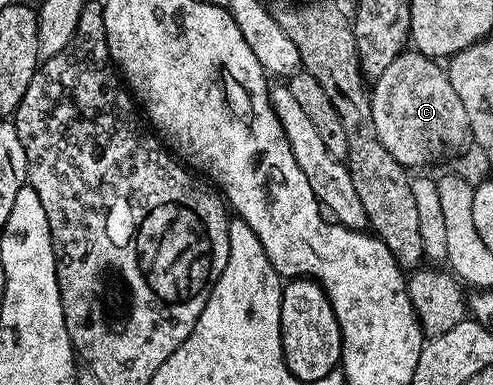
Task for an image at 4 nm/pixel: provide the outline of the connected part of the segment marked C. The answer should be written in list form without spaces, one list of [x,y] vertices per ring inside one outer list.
[[[406,51],[371,85],[371,115],[375,115],[379,143],[409,171],[421,171],[424,165],[457,157],[471,145],[467,111],[451,87],[448,72],[437,65],[434,58]]]

